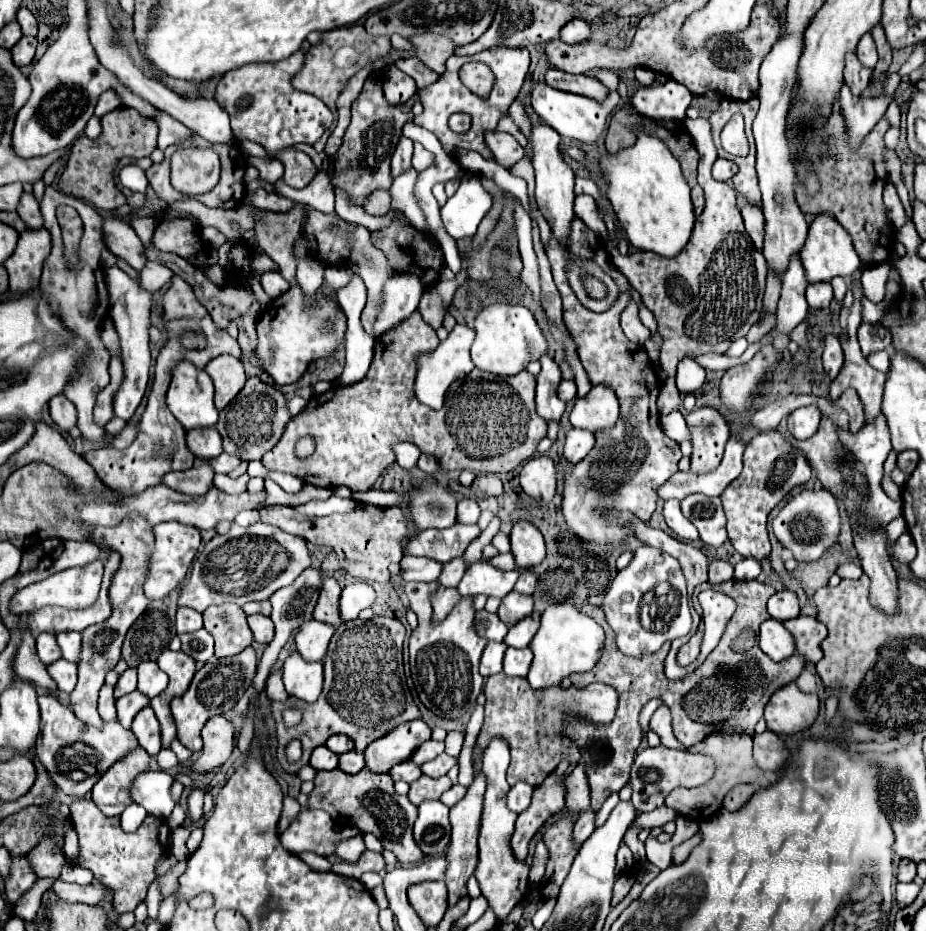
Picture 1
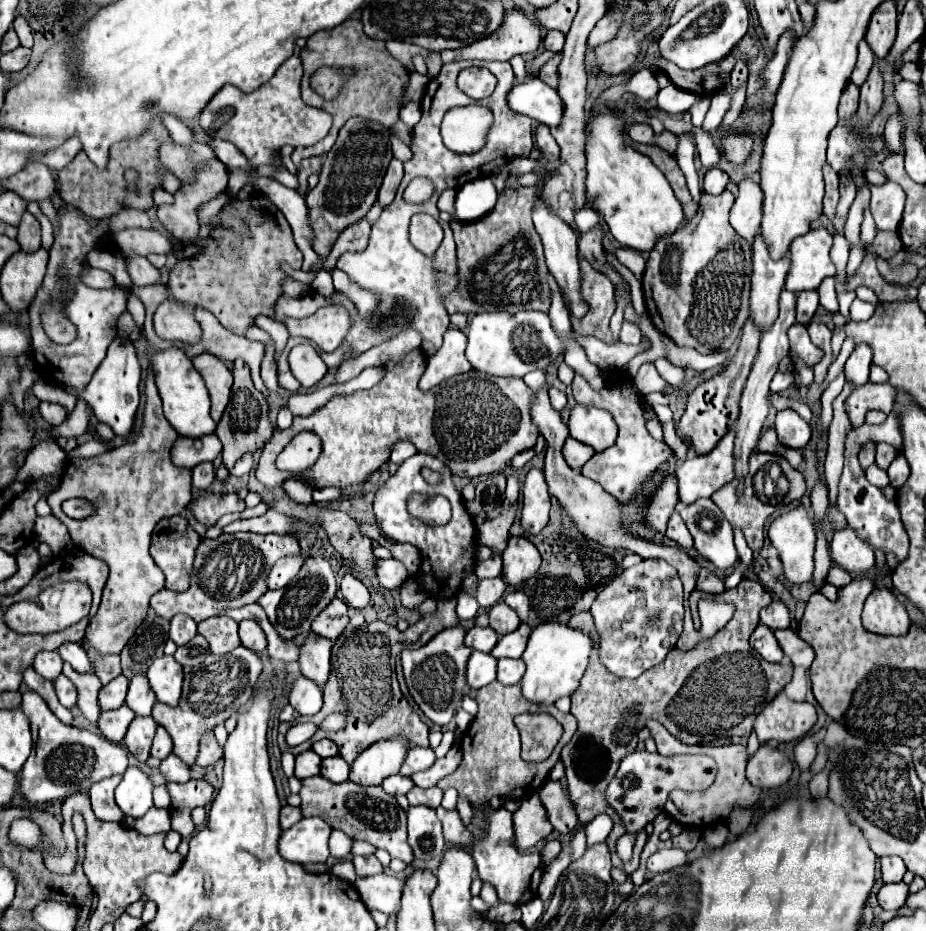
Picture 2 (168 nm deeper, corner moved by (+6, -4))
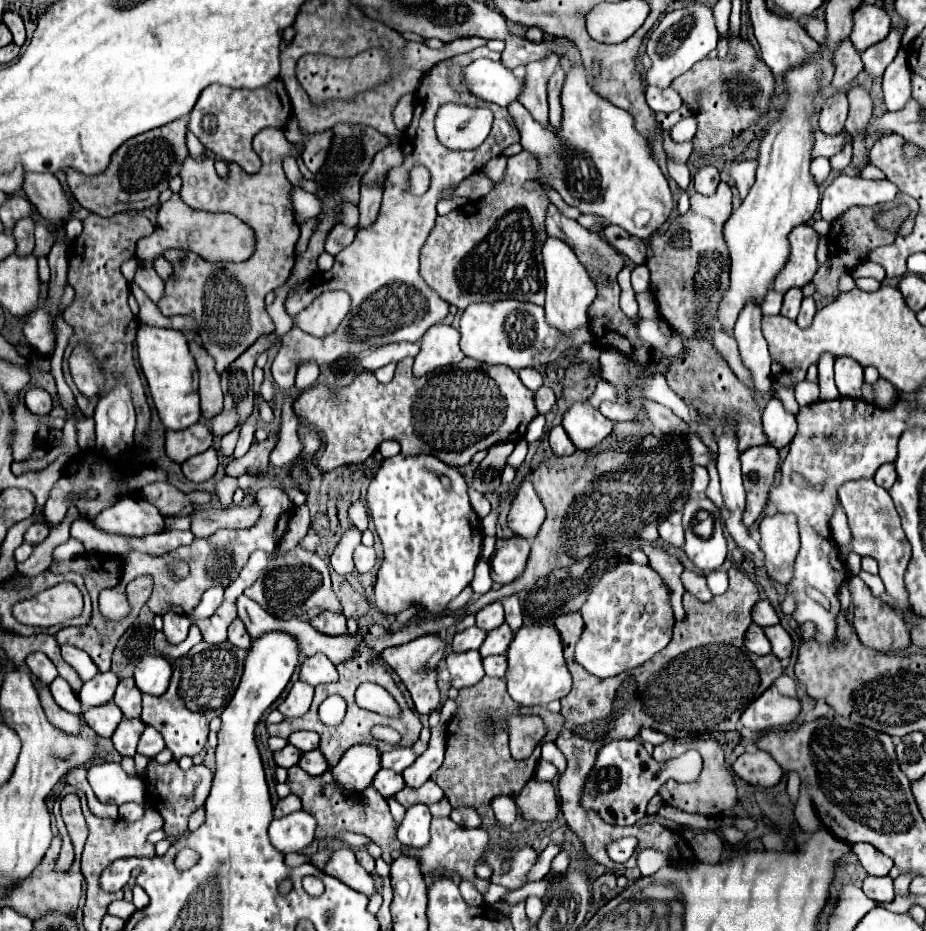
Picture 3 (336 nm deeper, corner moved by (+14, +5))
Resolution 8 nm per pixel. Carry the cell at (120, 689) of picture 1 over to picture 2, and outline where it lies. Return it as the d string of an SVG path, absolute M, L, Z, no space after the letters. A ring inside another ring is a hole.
M124 675L116 677L112 683L104 685L100 689L100 695L98 695L98 703L100 703L100 709L102 711L112 711L112 709L118 709L124 699L126 699L126 691L128 691L128 679Z

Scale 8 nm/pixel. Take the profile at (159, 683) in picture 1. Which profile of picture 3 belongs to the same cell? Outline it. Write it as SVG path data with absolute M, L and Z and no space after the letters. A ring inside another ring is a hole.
M122 678L120 680L116 694L114 694L114 702L120 706L124 718L140 718L142 692L134 684L134 678Z

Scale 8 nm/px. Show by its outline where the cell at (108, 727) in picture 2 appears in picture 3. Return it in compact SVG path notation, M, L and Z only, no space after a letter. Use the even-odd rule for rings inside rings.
M108 702L108 704L102 704L102 706L96 706L96 708L88 708L84 712L84 720L86 724L98 734L98 736L106 736L110 738L116 730L116 726L120 724L122 720L122 712L120 708L114 704L114 702Z

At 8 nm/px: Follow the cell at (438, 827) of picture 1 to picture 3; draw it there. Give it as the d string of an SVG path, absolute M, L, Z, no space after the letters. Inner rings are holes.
M426 804L410 806L398 826L398 840L408 848L424 848L430 842L430 818Z

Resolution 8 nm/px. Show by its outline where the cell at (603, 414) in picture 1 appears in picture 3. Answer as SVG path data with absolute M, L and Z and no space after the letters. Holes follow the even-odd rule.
M588 400L574 402L562 420L562 426L578 450L592 450L612 434L612 420L600 414Z

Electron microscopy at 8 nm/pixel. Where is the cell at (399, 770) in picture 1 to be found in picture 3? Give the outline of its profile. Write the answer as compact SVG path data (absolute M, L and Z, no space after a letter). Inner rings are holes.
M382 768L382 770L374 776L374 782L372 782L372 784L374 784L374 788L376 788L384 798L394 796L398 790L402 790L402 788L406 786L402 774L396 774L396 772L386 770L386 768Z

